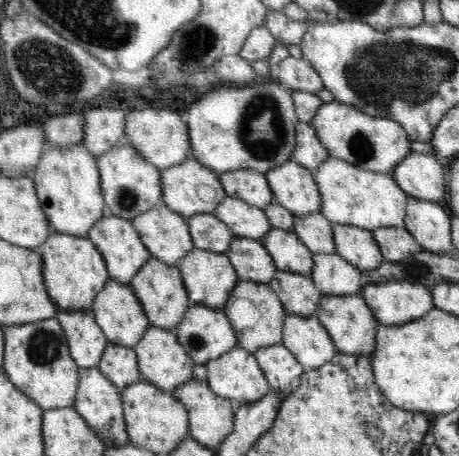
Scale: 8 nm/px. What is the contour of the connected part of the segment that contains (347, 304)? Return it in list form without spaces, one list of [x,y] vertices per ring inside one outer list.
[[[323,294],[318,302],[315,316],[327,329],[339,353],[370,357],[374,352],[379,322],[360,294],[343,296]]]

